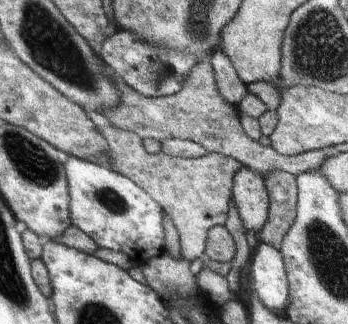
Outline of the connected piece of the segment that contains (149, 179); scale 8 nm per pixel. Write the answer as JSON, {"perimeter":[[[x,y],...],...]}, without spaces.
{"perimeter":[[[111,125],[108,128],[97,128],[97,132],[107,143],[110,170],[132,180],[170,216],[180,235],[182,258],[190,264],[203,257],[209,230],[227,222],[233,196],[233,177],[243,165],[219,153],[207,153],[194,159],[182,159],[163,153],[152,155],[146,152],[143,140],[132,132]]]}

